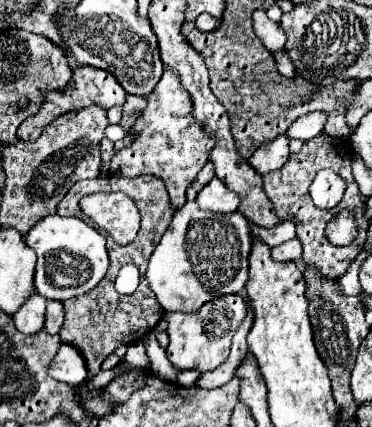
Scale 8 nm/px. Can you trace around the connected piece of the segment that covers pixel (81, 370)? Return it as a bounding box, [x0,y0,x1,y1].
[50,344,86,386]

